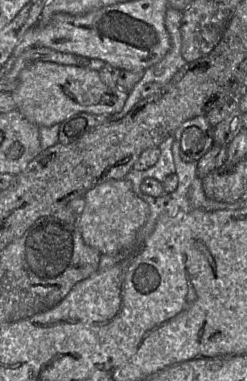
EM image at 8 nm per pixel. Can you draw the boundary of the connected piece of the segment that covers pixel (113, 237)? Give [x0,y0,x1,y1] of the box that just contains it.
[78,180,149,255]

